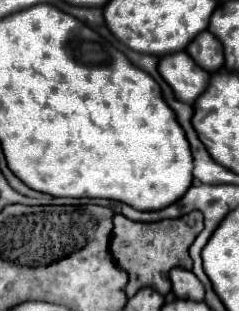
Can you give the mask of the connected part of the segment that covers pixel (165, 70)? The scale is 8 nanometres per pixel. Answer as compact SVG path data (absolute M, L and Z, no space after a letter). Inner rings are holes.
M175 52L159 58L159 74L173 88L175 98L193 104L207 88L209 74L199 68L187 52Z

